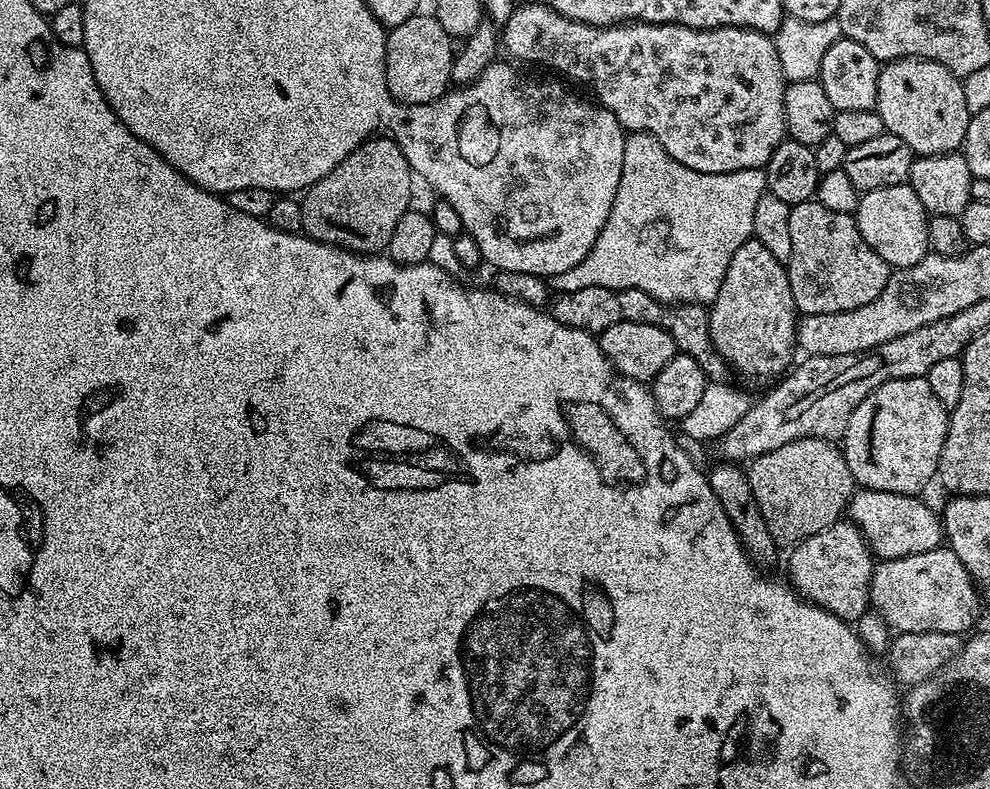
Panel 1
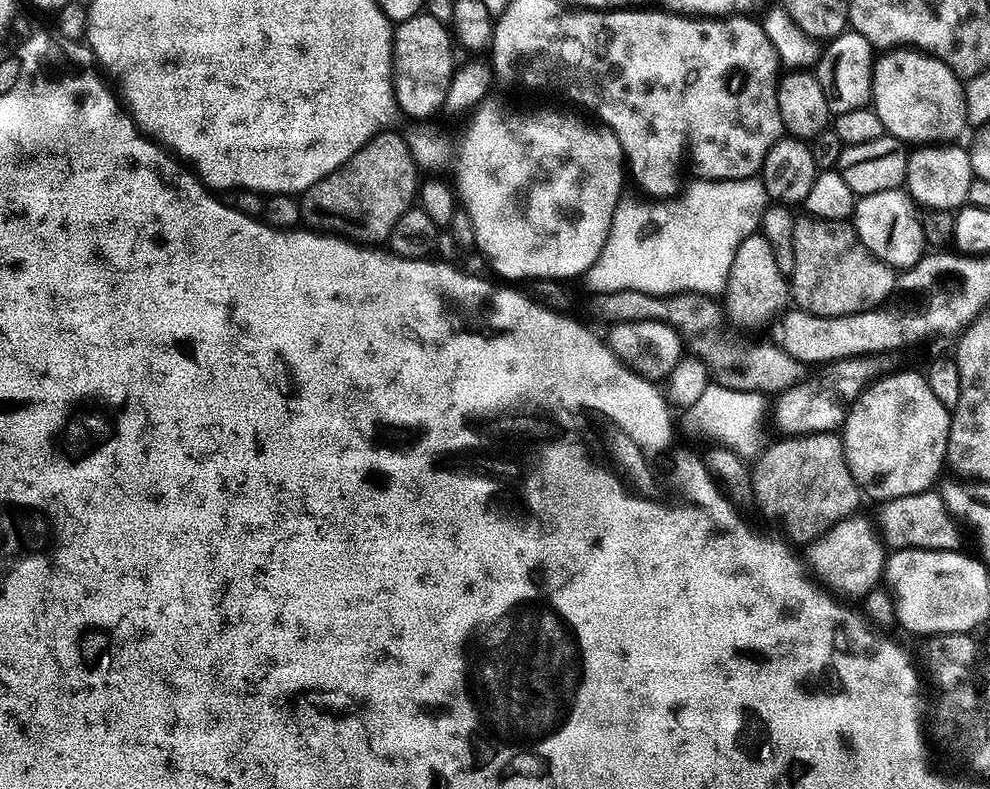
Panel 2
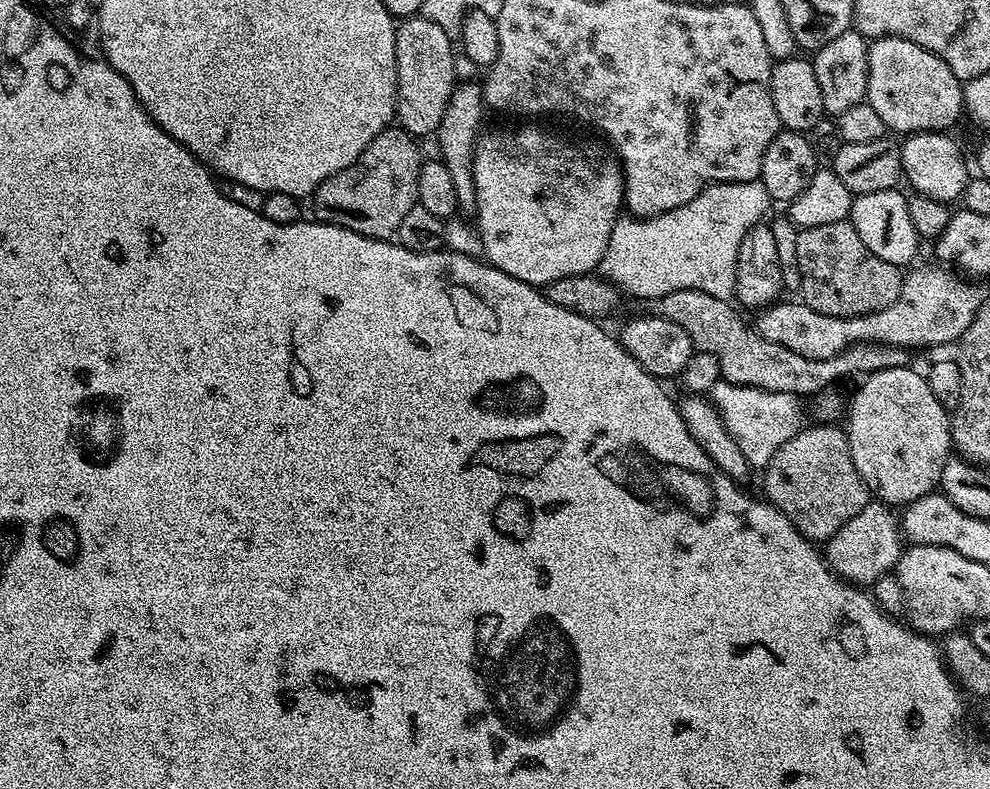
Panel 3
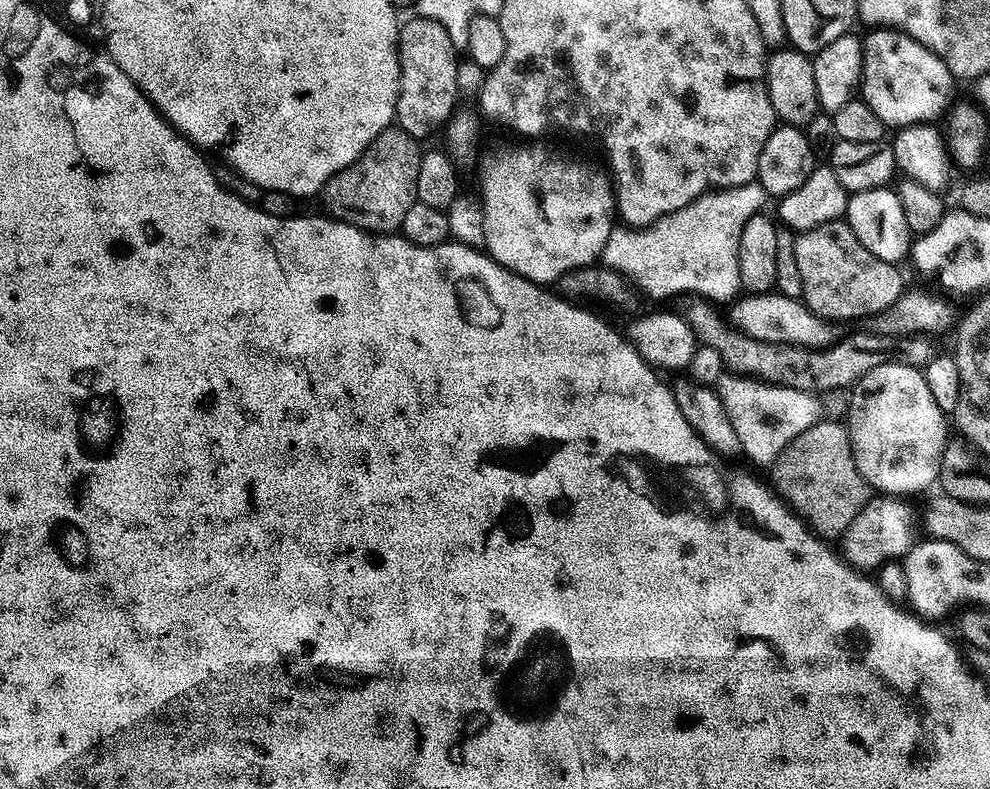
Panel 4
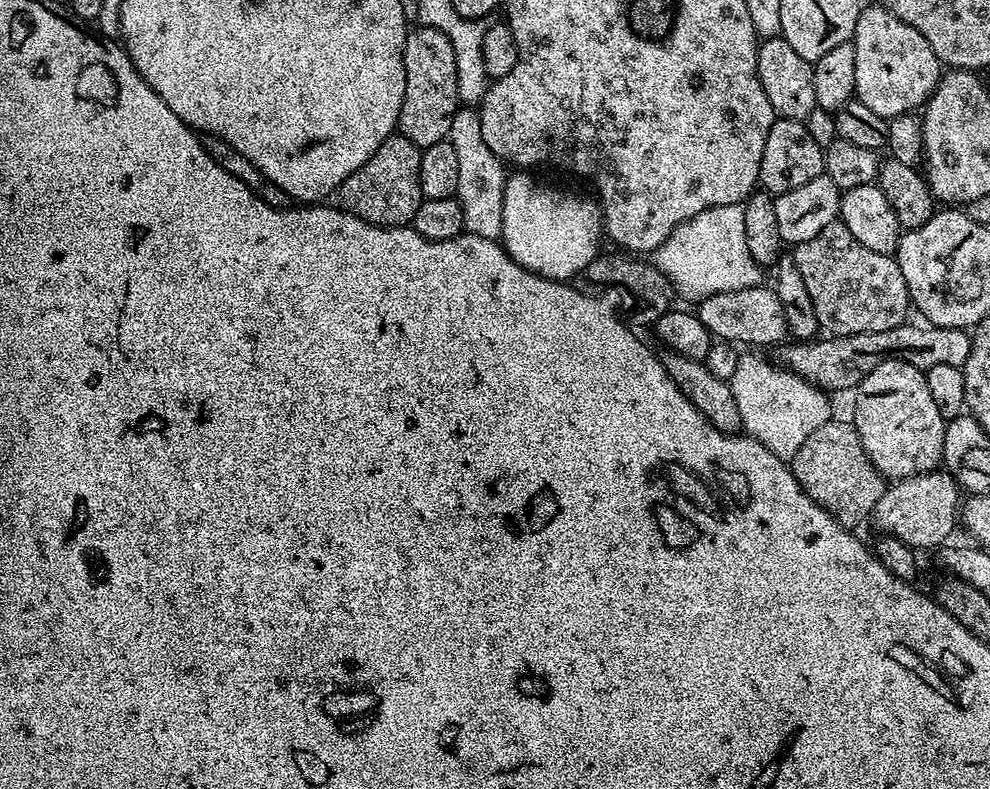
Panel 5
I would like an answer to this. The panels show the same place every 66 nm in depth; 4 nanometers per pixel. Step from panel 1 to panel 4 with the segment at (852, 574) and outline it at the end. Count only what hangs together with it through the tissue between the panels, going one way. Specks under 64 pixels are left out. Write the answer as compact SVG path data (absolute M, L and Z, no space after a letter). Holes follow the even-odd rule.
M876 494L868 499L858 518L850 522L842 537L843 555L853 567L861 570L876 570L887 561L908 555L909 550L918 543L916 516L908 503L907 499L887 494Z

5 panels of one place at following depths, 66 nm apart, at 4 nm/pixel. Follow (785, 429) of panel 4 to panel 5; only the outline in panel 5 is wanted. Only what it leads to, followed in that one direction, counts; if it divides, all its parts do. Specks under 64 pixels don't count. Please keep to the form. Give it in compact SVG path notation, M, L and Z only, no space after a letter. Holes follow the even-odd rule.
M743 353L729 384L743 431L776 457L791 460L814 430L833 419L834 412L831 397L823 389L773 364L756 354Z

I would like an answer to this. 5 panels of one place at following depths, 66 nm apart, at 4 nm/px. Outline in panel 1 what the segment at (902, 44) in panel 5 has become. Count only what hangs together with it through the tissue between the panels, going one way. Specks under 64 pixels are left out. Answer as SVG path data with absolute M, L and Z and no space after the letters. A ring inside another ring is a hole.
M907 56L904 60L889 60L881 67L878 78L878 98L876 99L876 112L882 118L885 129L892 132L917 157L940 156L955 153L966 138L966 126L972 117L972 111L967 108L963 93L964 81L955 76L946 66L933 60L920 60L916 56Z

